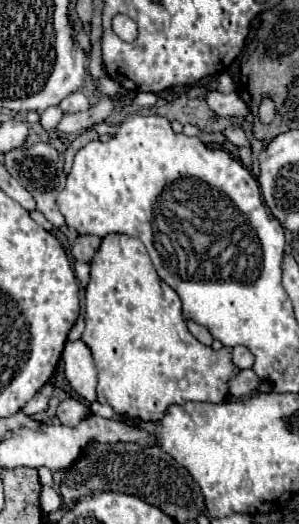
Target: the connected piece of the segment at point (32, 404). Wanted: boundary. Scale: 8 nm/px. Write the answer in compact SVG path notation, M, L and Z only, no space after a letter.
M48 383L48 385L44 385L44 387L42 387L42 389L40 389L40 391L22 407L22 413L28 415L28 417L32 417L32 415L44 411L44 409L48 407L50 397L52 397L52 385Z

